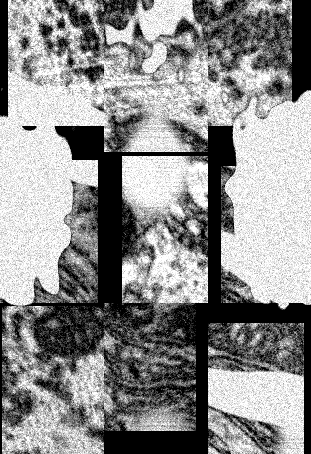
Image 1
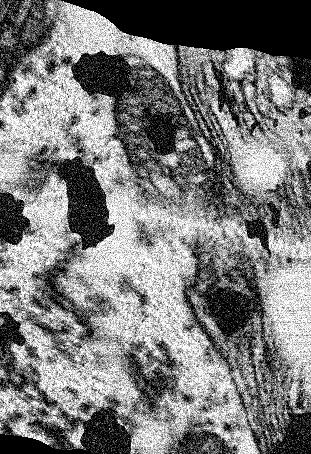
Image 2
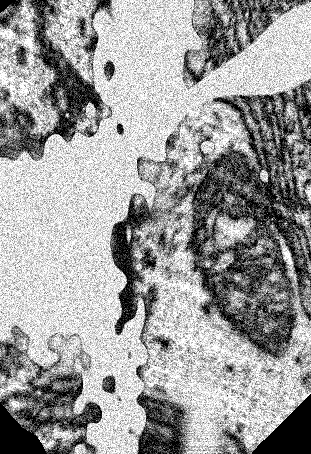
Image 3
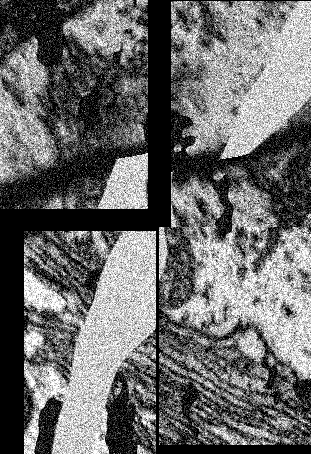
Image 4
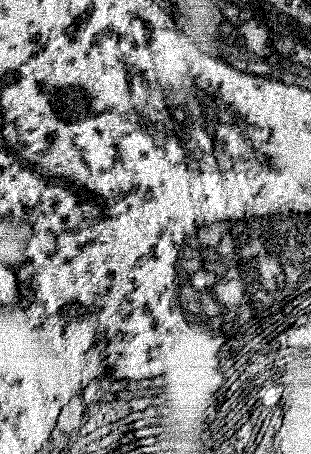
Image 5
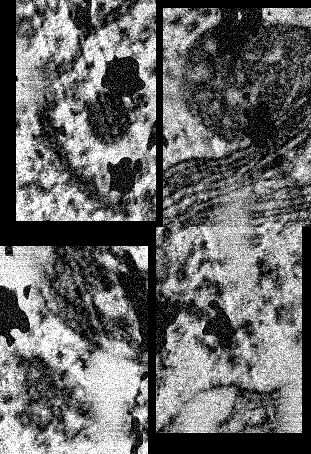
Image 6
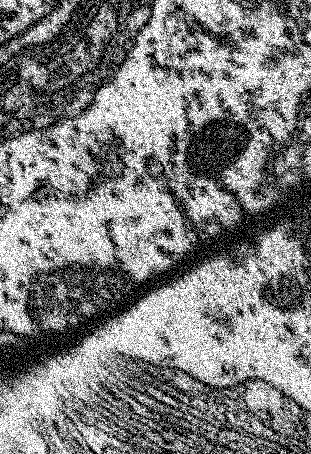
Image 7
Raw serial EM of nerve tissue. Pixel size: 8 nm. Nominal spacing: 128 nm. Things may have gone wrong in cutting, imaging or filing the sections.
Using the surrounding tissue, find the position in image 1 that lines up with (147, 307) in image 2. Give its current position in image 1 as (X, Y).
(55, 61)

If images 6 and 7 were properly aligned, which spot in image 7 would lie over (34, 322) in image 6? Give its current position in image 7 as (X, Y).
(116, 97)

